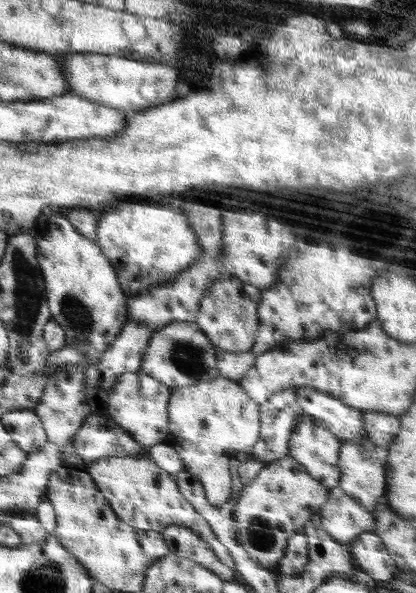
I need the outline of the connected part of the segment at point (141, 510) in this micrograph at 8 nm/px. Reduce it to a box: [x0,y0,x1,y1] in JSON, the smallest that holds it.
[85,456,236,571]

